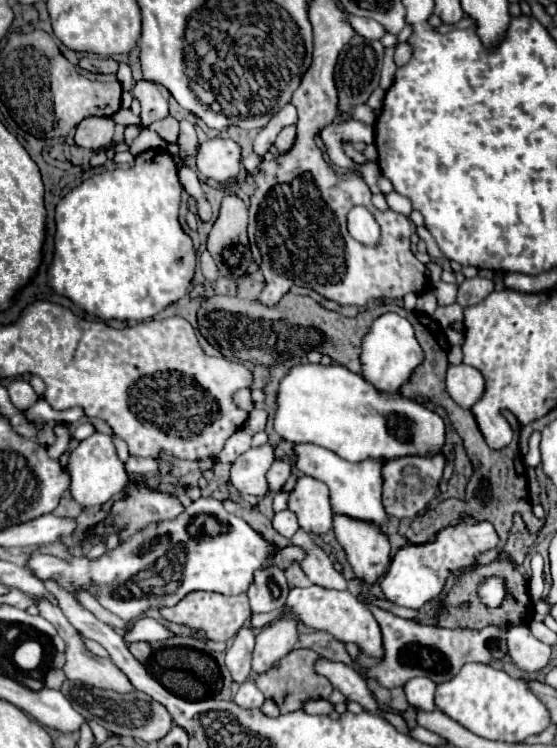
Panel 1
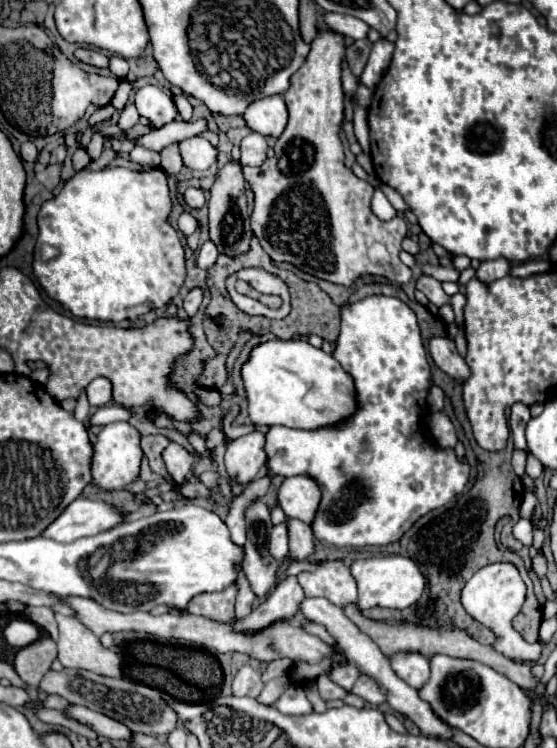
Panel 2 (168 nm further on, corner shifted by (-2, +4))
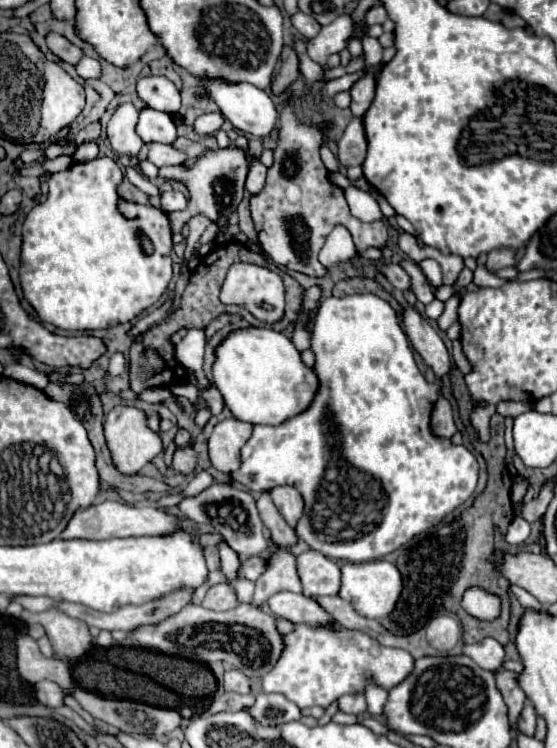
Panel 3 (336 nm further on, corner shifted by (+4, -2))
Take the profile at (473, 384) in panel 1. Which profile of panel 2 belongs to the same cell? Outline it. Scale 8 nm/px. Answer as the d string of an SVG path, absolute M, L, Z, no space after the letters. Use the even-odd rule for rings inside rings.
M439 336L431 338L429 340L429 354L431 354L433 362L437 364L437 368L441 368L451 378L455 378L459 382L465 382L469 378L469 374L471 374L469 366L455 350L455 342L451 338L439 338Z

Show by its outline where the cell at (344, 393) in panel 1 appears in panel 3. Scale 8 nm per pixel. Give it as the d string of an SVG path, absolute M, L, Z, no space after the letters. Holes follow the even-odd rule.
M271 328L231 332L217 348L213 380L237 420L267 426L279 426L305 412L319 390L315 370L303 364L301 352L293 346L291 338L281 332L273 332Z

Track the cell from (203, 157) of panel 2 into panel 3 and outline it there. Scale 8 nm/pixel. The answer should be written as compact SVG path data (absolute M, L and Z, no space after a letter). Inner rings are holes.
M149 144L149 160L155 166L183 166L187 154L169 144Z

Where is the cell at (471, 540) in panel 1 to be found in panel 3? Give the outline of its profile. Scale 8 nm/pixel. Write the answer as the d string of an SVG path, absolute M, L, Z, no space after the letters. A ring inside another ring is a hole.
M373 560L373 562L361 562L361 564L345 562L341 566L341 590L339 590L339 596L343 600L351 602L353 608L365 618L381 620L381 618L389 616L395 610L401 592L403 592L401 574L397 570L397 566L387 562L387 560Z

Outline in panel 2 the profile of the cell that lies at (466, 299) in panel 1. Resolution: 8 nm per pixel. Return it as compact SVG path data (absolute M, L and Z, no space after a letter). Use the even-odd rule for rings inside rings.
M505 258L481 262L481 266L477 268L477 278L479 278L481 282L491 284L491 282L507 276L507 274L509 274L509 268L511 268L511 262L509 262L509 260L505 262Z

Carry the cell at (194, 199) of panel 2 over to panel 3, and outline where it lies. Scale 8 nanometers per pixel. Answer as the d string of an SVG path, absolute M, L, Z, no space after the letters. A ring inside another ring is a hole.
M177 190L163 192L161 194L161 202L163 202L163 210L165 212L175 212L175 210L185 210L187 208L187 198Z

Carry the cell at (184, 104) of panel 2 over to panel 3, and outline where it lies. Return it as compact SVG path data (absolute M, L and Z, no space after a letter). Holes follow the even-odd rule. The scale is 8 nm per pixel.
M147 76L137 82L137 92L141 100L165 114L177 114L181 106L181 96L171 80L163 76Z

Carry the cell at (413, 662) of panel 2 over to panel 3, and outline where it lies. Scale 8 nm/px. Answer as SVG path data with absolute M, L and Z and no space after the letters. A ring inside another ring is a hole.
M297 624L291 634L285 634L285 650L277 666L263 678L263 692L281 692L299 708L323 706L327 708L333 700L343 694L363 692L365 682L371 678L379 686L391 690L401 684L415 668L415 658L401 648L381 646L367 634L357 630L333 630L333 628L311 628Z

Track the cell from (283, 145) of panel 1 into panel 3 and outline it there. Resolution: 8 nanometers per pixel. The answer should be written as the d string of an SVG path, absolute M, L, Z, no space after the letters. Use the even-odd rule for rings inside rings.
M205 80L203 88L217 102L223 116L233 124L233 128L241 130L243 134L267 136L267 134L271 134L271 130L275 128L275 124L279 120L279 112L275 108L271 96L253 84L227 84L227 82L217 82L217 80Z

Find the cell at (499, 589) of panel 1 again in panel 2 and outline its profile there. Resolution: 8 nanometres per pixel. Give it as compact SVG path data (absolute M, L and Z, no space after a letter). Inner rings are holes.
M489 564L473 574L473 578L465 584L463 594L461 594L461 604L463 608L481 624L485 624L493 634L495 634L495 644L493 648L501 652L503 656L519 662L535 662L541 656L541 644L529 644L523 640L519 632L515 632L512 626L512 617L515 617L524 601L526 595L526 585L521 580L517 568L513 564Z

